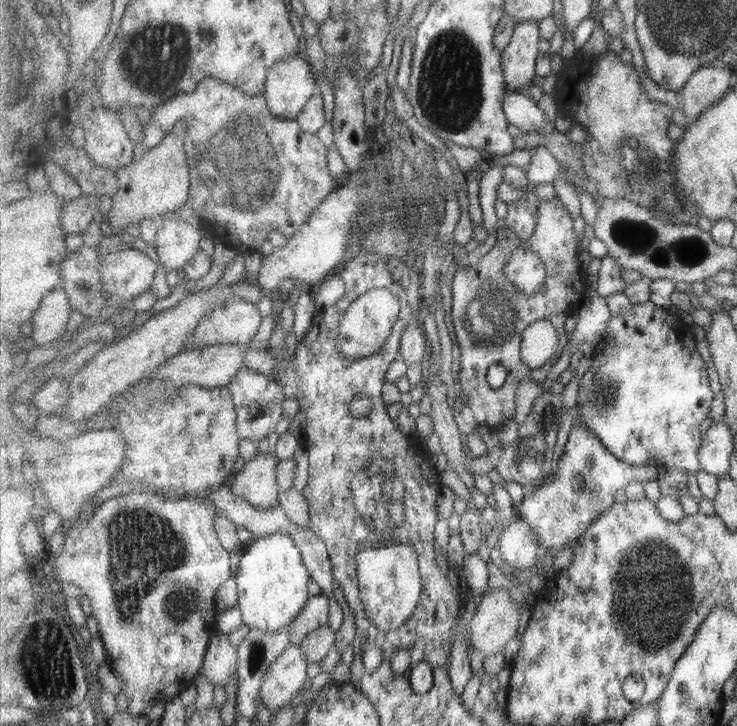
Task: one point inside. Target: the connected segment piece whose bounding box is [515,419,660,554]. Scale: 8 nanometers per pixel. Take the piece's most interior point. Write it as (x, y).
(561, 511)

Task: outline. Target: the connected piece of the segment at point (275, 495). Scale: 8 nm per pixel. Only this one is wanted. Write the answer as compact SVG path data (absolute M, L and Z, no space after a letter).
M257 453L245 469L227 484L239 498L256 508L269 511L280 506L280 483L277 481L279 458Z

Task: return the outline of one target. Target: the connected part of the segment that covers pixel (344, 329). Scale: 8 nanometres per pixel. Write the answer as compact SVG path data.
M371 288L345 310L338 324L337 345L351 359L369 359L379 352L392 335L401 304L387 288Z

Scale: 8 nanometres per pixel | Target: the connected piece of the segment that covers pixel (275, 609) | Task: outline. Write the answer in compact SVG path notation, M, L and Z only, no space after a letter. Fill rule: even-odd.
M281 532L266 536L263 538L253 539L247 546L239 552L238 568L236 569L236 580L240 600L238 602L241 611L243 611L243 622L250 629L263 629L265 631L277 632L291 625L301 611L305 608L309 596L309 582L311 576L309 569L303 563L303 553L296 545L294 538L287 532Z

